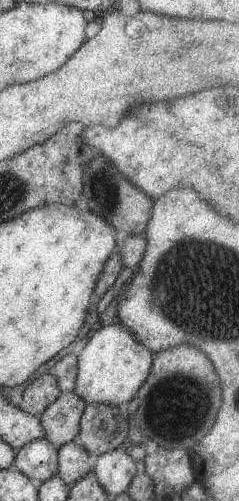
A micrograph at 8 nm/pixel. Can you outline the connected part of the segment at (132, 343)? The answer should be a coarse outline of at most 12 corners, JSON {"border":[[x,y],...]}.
{"border":[[121,324],[76,356],[73,392],[88,404],[128,403],[152,352]]}

